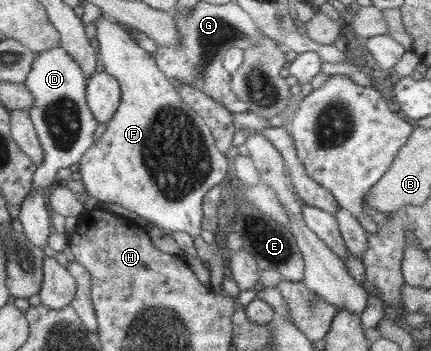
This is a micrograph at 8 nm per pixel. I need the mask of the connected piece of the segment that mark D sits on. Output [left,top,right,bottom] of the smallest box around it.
[23,47,99,192]

